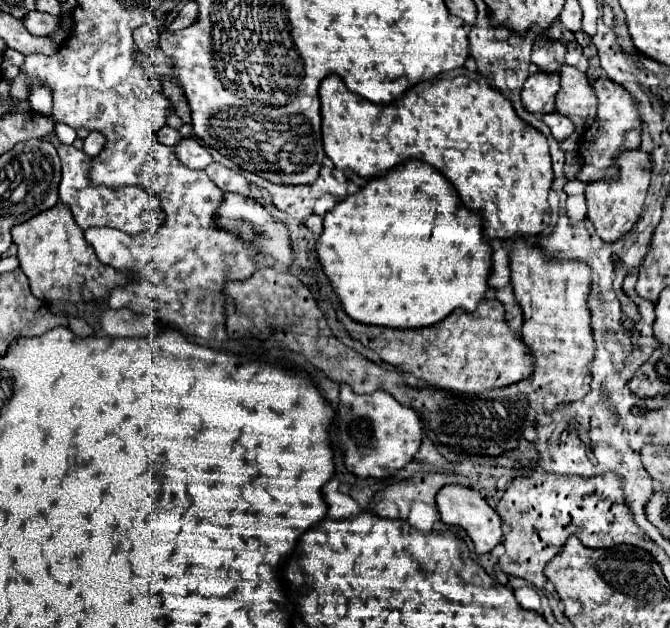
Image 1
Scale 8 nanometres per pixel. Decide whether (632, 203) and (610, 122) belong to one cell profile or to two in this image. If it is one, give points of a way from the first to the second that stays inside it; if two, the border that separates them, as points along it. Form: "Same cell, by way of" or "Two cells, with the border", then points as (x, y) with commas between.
Two cells, with the border (589, 184), (599, 181), (603, 178), (617, 178), (617, 166), (613, 164), (615, 156), (620, 151), (639, 148)

